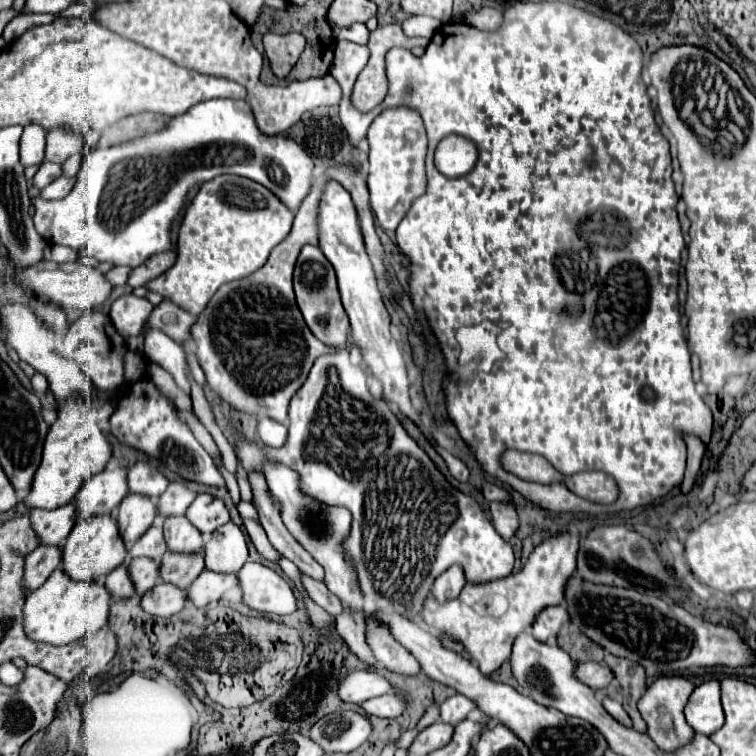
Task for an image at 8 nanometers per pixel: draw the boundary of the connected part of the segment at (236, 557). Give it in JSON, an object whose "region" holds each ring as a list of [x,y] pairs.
{"region":[[[227,523],[211,533],[205,543],[205,567],[215,573],[237,573],[247,561],[249,551],[243,531],[235,523]]]}

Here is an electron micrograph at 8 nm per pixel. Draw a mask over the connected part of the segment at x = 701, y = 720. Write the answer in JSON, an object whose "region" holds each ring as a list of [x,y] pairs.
{"region":[[[711,679],[695,687],[685,705],[687,723],[695,729],[695,733],[713,735],[725,721],[721,695],[719,695],[719,681]]]}

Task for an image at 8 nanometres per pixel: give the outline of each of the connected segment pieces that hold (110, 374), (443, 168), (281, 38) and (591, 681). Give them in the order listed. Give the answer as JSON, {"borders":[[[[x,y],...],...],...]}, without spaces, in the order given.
{"borders":[[[[91,309],[83,313],[75,323],[71,323],[63,341],[63,351],[65,351],[65,357],[77,361],[85,369],[93,385],[105,393],[117,391],[125,381],[125,353],[127,353],[125,341],[113,329],[111,319],[101,311]]],[[[461,135],[445,137],[435,151],[435,165],[447,177],[461,177],[477,163],[477,147]]],[[[269,32],[264,35],[262,42],[271,69],[279,79],[289,75],[306,45],[306,39],[300,33],[278,35]]],[[[589,661],[589,663],[579,663],[575,675],[577,675],[577,679],[581,679],[585,685],[589,685],[593,691],[605,689],[605,687],[615,679],[613,671],[611,671],[607,665],[603,665],[603,663],[593,663],[593,661]]]]}

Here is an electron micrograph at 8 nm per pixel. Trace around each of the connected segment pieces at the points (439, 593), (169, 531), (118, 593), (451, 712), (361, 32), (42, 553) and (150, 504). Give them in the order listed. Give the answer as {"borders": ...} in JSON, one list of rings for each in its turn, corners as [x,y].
{"borders":[[[[453,565],[449,567],[445,573],[441,573],[437,579],[435,579],[435,585],[431,589],[431,595],[439,601],[439,603],[445,603],[449,599],[455,599],[459,593],[461,593],[461,587],[465,585],[465,577],[463,577],[463,571],[461,567]]],[[[169,517],[163,523],[165,543],[171,553],[201,553],[203,537],[185,517]]],[[[125,565],[117,567],[115,571],[111,571],[107,577],[105,577],[105,587],[109,589],[109,593],[117,599],[127,599],[127,597],[133,597],[135,591],[133,591],[133,583],[129,581],[129,571],[125,571]]],[[[455,693],[453,697],[443,701],[443,705],[441,705],[441,719],[445,723],[449,723],[449,725],[455,725],[455,723],[467,719],[467,715],[471,711],[475,711],[475,709],[477,709],[477,703],[473,699],[465,697],[461,693]]],[[[331,23],[331,27],[333,27],[333,35],[337,39],[349,39],[353,43],[367,43],[369,41],[369,29],[365,25],[361,25],[361,23],[355,23],[353,27],[349,27],[345,31],[339,29],[339,27],[335,27],[333,23]]],[[[37,547],[33,553],[25,557],[25,573],[23,573],[23,587],[25,595],[39,589],[47,577],[59,567],[61,549],[59,547]]],[[[129,493],[117,513],[117,527],[121,539],[131,545],[135,543],[155,521],[157,509],[155,509],[155,499],[145,499],[143,495],[133,495]]]]}

